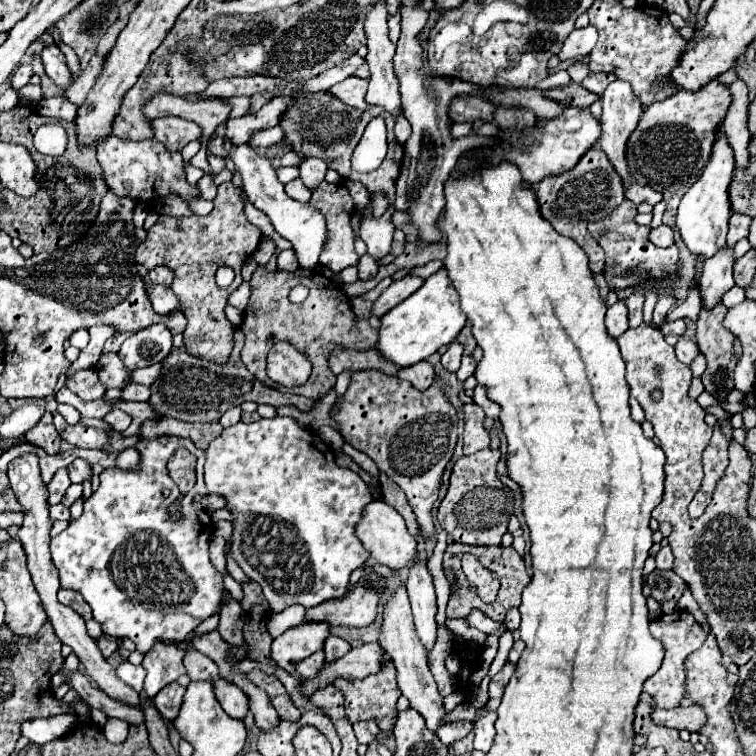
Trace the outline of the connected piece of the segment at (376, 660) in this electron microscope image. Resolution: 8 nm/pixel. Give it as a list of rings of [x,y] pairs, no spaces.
[[[376,642],[352,648],[346,656],[342,656],[330,664],[324,662],[324,668],[318,672],[318,676],[304,678],[302,694],[306,698],[310,698],[312,692],[316,692],[318,688],[326,688],[336,678],[362,680],[370,674],[376,674],[382,668],[382,654],[384,654],[384,650]]]

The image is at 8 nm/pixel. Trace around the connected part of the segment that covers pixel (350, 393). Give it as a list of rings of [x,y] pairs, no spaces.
[[[376,370],[354,372],[352,380],[350,380],[350,386],[344,394],[342,404],[336,406],[330,412],[330,416],[340,424],[344,440],[352,448],[356,448],[356,450],[364,452],[366,456],[370,456],[374,460],[374,464],[378,466],[378,470],[388,474],[404,490],[406,498],[408,498],[408,504],[412,506],[412,512],[416,516],[420,536],[424,540],[430,540],[436,532],[430,510],[432,510],[432,506],[438,498],[442,472],[444,472],[448,460],[452,458],[456,438],[458,438],[458,414],[452,408],[452,404],[448,402],[446,394],[442,392],[442,382],[436,380],[428,390],[420,392],[410,382],[394,378],[394,376],[386,376],[386,374],[376,372]]]

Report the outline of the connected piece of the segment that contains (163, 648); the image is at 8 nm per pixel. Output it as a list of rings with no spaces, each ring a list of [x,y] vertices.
[[[154,644],[154,652],[148,652],[144,656],[144,670],[146,670],[146,680],[144,680],[144,690],[150,698],[154,698],[164,686],[172,684],[178,680],[178,676],[186,674],[186,668],[182,664],[184,650],[178,650],[176,644]]]

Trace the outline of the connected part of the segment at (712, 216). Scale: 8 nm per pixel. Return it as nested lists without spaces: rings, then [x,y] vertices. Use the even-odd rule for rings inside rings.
[[[718,132],[708,166],[704,168],[698,182],[686,192],[686,196],[682,198],[678,206],[678,214],[676,214],[676,228],[680,232],[680,238],[684,240],[686,248],[698,258],[706,260],[708,256],[714,256],[718,250],[726,246],[728,220],[732,216],[730,200],[728,200],[728,184],[732,180],[732,172],[734,172],[732,148],[728,146],[726,136]]]

